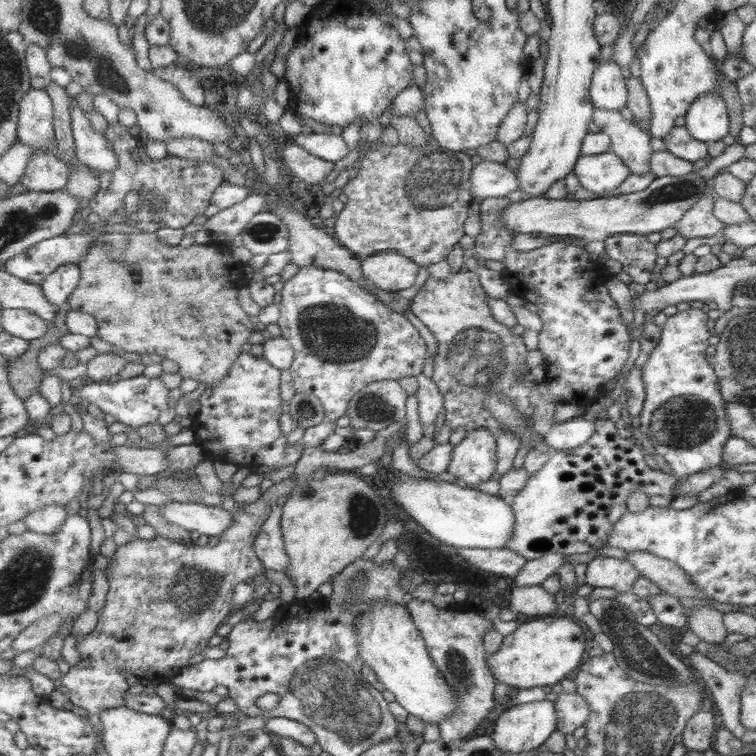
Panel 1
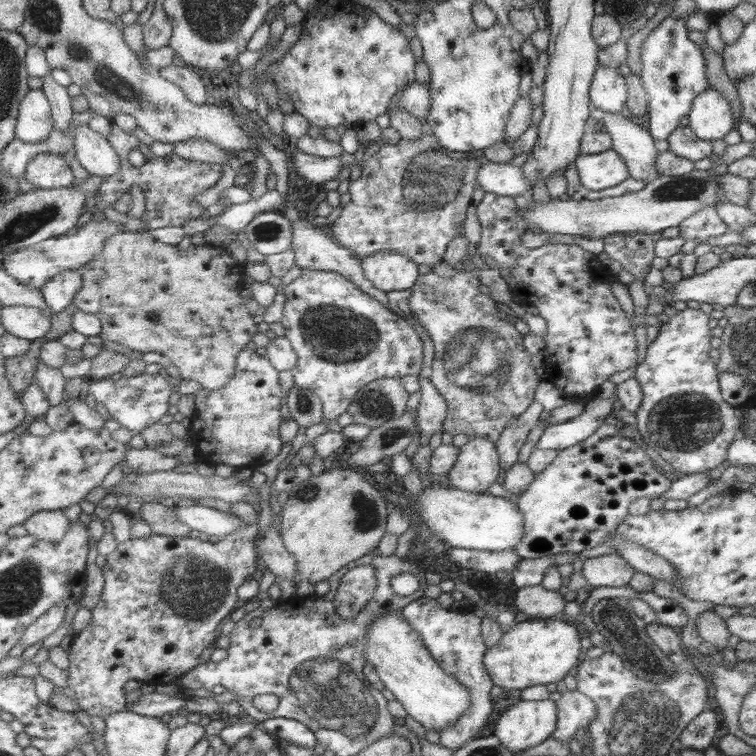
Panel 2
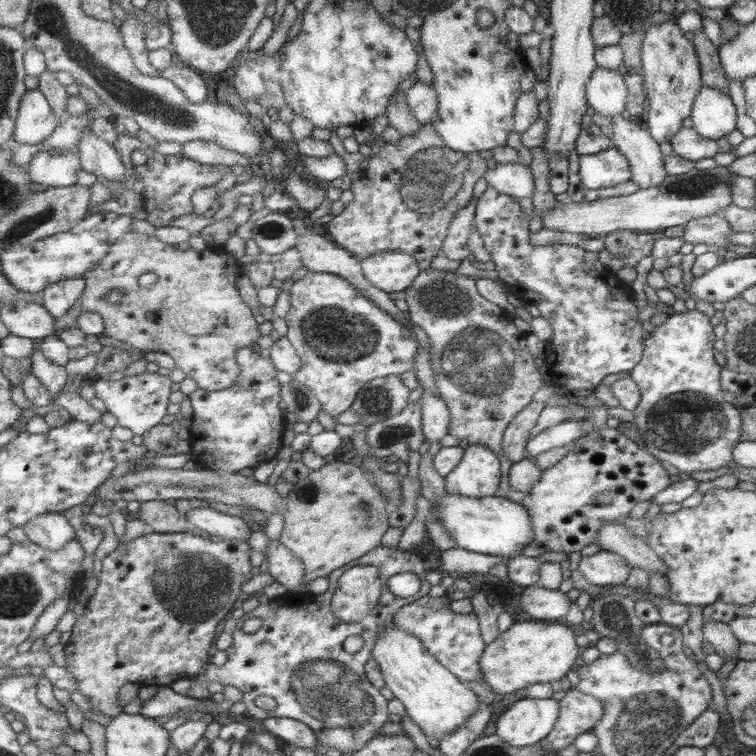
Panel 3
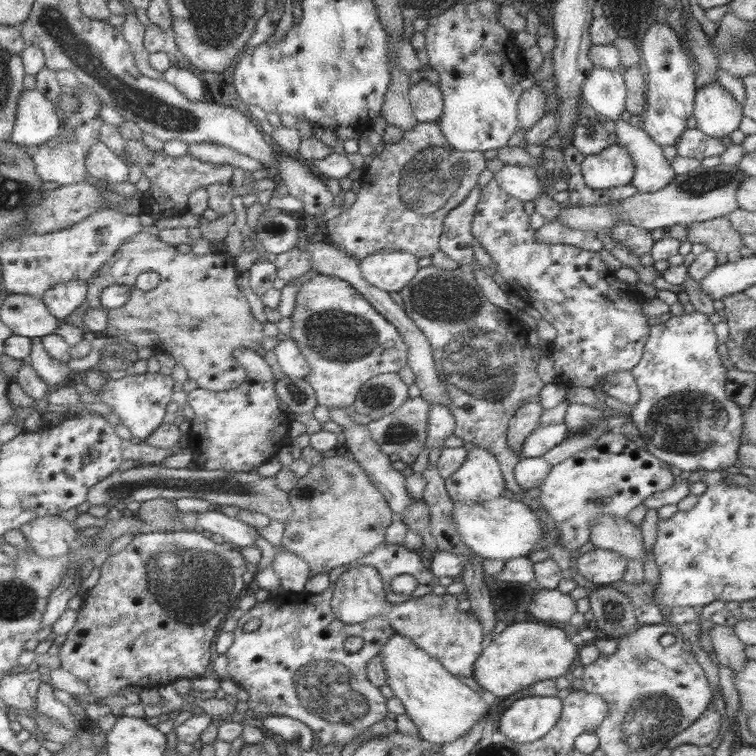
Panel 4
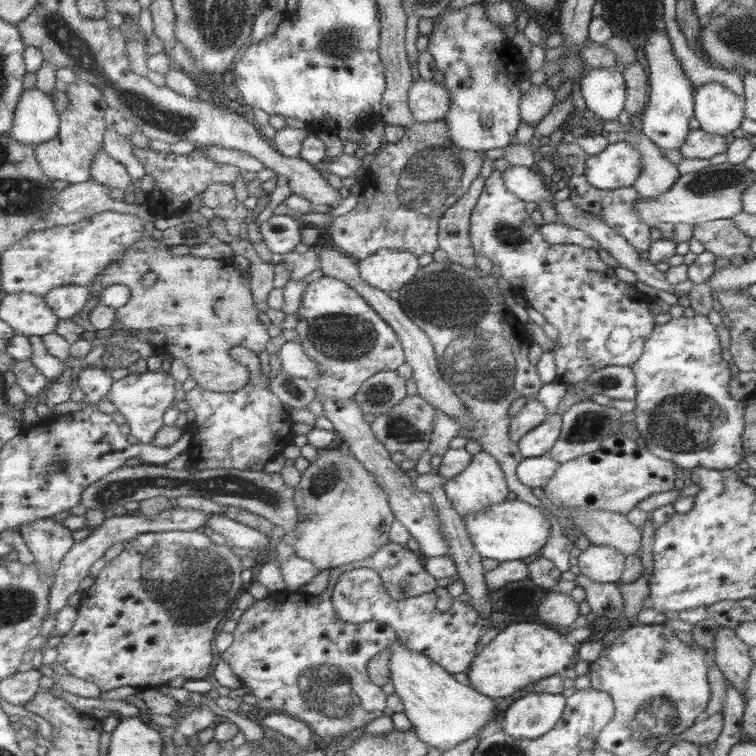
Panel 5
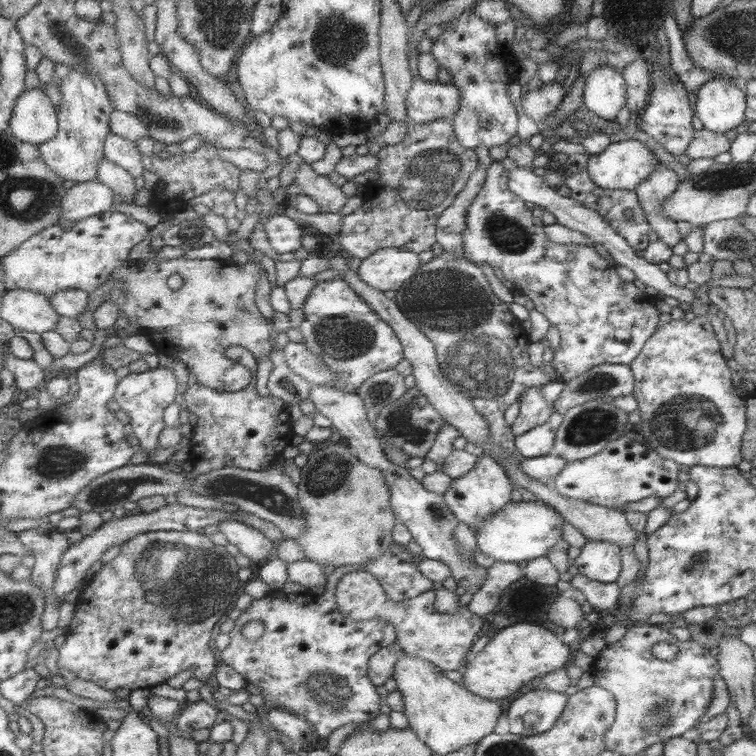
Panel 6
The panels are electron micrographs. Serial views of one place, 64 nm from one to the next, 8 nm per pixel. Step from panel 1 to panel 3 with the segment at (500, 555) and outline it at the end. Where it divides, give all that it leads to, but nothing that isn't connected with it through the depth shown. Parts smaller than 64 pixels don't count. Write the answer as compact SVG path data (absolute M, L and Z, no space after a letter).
M451 548L440 555L440 566L437 572L441 574L458 573L488 573L497 564L507 564L510 558L498 558L468 552L459 548Z

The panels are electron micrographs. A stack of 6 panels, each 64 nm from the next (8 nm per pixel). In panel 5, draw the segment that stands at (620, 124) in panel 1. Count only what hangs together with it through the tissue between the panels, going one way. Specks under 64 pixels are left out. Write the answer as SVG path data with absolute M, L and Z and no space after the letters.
M643 133L621 134L619 140L633 144L641 156L641 171L632 188L639 198L654 198L664 194L680 176L676 165L661 155L659 147Z

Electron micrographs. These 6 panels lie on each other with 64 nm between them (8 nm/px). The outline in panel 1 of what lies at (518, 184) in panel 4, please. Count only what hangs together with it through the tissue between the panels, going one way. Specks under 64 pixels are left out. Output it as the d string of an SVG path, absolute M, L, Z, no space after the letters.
M480 161L473 165L469 182L472 199L480 202L485 198L502 198L518 190L515 170L498 162Z

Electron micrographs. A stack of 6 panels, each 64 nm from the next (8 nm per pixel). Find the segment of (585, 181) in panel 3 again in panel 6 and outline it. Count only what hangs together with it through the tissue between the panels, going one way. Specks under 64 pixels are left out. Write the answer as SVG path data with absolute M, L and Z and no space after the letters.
M620 137L617 142L609 143L599 154L590 155L585 159L587 173L592 184L601 189L634 190L659 163L653 153L643 143L634 139Z

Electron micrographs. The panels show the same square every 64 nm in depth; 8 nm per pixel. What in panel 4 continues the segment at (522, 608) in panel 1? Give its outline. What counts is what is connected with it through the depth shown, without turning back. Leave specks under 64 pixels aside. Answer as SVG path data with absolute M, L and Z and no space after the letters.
M538 587L537 592L527 602L527 612L535 616L539 622L551 624L569 622L570 616L576 612L576 601L568 594L561 594L559 590L547 590Z

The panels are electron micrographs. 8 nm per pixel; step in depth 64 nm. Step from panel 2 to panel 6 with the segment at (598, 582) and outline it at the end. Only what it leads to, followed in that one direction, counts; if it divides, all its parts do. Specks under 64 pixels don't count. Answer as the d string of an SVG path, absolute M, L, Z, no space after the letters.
M588 540L574 561L579 574L588 580L614 582L621 570L620 549L604 540Z

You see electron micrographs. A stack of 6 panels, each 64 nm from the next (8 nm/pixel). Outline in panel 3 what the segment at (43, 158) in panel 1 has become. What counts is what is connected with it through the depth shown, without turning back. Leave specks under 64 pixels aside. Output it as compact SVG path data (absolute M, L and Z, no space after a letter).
M80 141L68 150L41 150L30 164L32 182L48 188L76 185L77 170L83 169L79 145Z

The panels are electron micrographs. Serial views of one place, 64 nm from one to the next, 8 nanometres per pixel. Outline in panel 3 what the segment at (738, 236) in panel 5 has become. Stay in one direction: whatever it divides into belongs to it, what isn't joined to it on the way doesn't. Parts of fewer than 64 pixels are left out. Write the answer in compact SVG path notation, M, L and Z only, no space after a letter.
M721 212L693 218L683 226L682 239L692 245L706 244L710 249L725 248L731 244L727 237L732 233Z

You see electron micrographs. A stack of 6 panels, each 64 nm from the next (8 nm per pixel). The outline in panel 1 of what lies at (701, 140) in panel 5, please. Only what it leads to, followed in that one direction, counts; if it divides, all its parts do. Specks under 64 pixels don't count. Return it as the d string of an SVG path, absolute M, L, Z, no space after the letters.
M674 126L662 140L667 152L689 162L693 163L696 160L705 158L707 155L707 144L689 136L683 126Z

